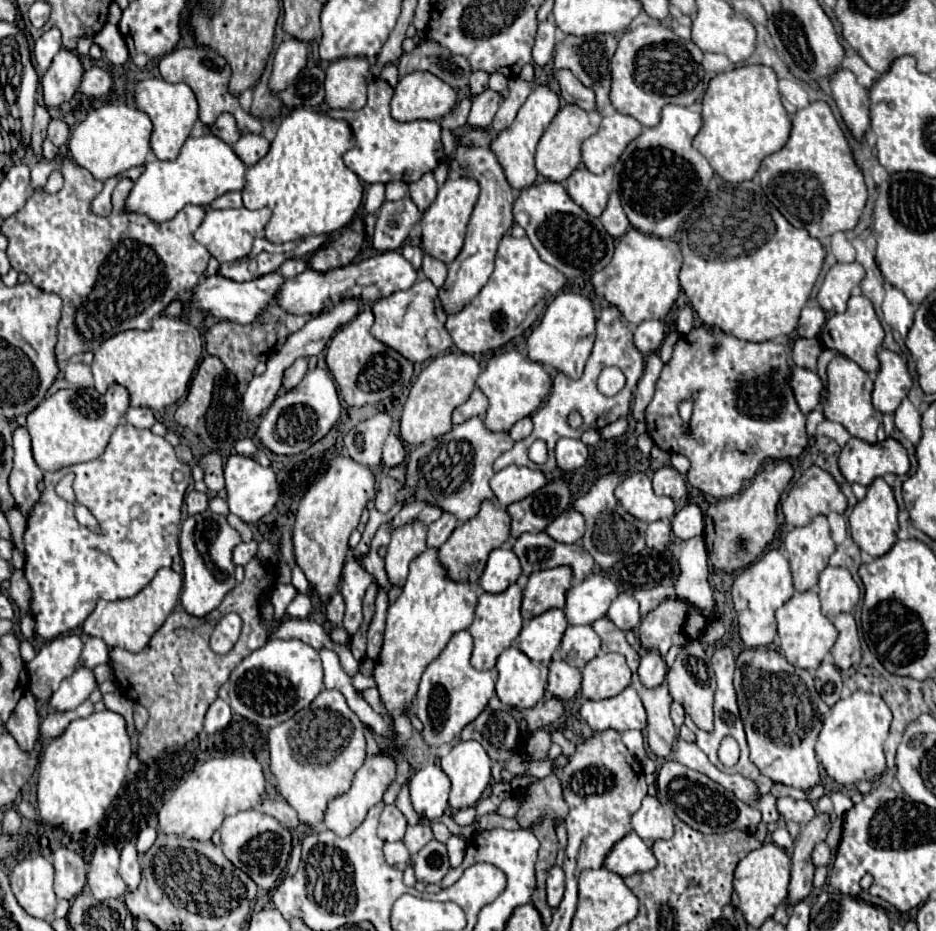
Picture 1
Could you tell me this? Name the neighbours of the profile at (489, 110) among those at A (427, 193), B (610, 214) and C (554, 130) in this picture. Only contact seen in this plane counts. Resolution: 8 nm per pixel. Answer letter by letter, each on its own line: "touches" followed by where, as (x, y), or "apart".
A: apart
B: apart
C: apart

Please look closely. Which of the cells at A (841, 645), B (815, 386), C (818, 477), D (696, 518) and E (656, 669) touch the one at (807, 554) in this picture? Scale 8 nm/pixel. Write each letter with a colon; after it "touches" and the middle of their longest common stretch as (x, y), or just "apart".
A: apart
B: apart
C: touches (809, 522)
D: apart
E: apart

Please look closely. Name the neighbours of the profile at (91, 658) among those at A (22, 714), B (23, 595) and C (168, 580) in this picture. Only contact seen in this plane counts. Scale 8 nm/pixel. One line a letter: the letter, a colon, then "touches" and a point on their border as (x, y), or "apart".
A: apart
B: apart
C: touches (98, 638)

